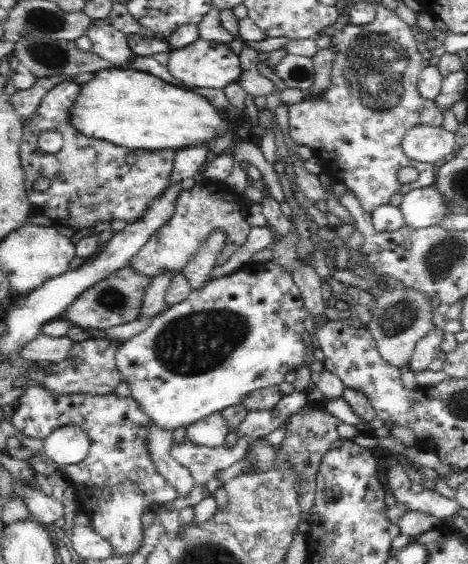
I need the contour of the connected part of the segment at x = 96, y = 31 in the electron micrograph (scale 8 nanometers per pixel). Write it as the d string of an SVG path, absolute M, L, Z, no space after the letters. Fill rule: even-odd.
M109 19L93 20L85 35L93 43L93 52L103 60L110 62L112 68L131 69L133 50L129 47L131 37L113 27Z

